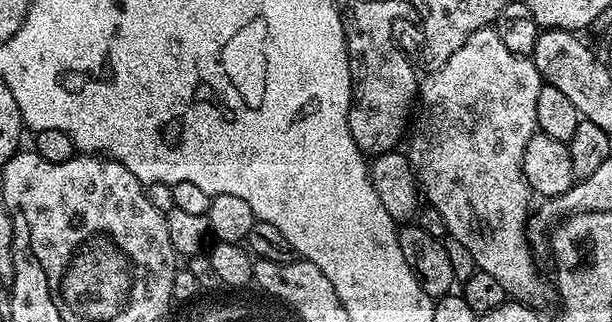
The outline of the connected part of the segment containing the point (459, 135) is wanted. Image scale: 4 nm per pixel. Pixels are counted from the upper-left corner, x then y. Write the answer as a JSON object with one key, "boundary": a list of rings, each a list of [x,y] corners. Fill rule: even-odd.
{"boundary":[[[494,27],[482,28],[477,30],[465,42],[465,46],[461,46],[461,50],[457,50],[457,54],[453,54],[453,58],[449,58],[449,62],[442,64],[440,68],[431,68],[427,77],[422,77],[417,93],[418,99],[423,100],[427,105],[423,108],[423,113],[418,116],[413,124],[411,136],[411,152],[409,151],[409,159],[412,168],[415,169],[415,175],[418,183],[425,189],[425,200],[430,207],[441,210],[441,218],[445,218],[445,226],[449,233],[450,239],[462,242],[469,254],[473,254],[473,262],[476,269],[485,274],[493,274],[493,278],[497,278],[497,282],[501,282],[501,286],[505,286],[508,297],[514,298],[516,301],[522,302],[528,306],[540,306],[547,300],[547,295],[552,295],[553,288],[550,283],[547,284],[541,277],[535,273],[535,256],[531,253],[531,244],[527,241],[527,232],[523,229],[523,223],[529,220],[529,212],[527,216],[527,203],[533,200],[531,187],[527,185],[527,179],[523,173],[523,155],[525,154],[525,146],[529,146],[529,138],[533,138],[539,127],[537,122],[537,94],[541,94],[544,86],[544,79],[539,75],[537,66],[531,56],[522,56],[521,54],[513,54],[513,50],[509,50],[509,46],[505,46],[505,42],[501,42],[501,38],[496,34]]]}

